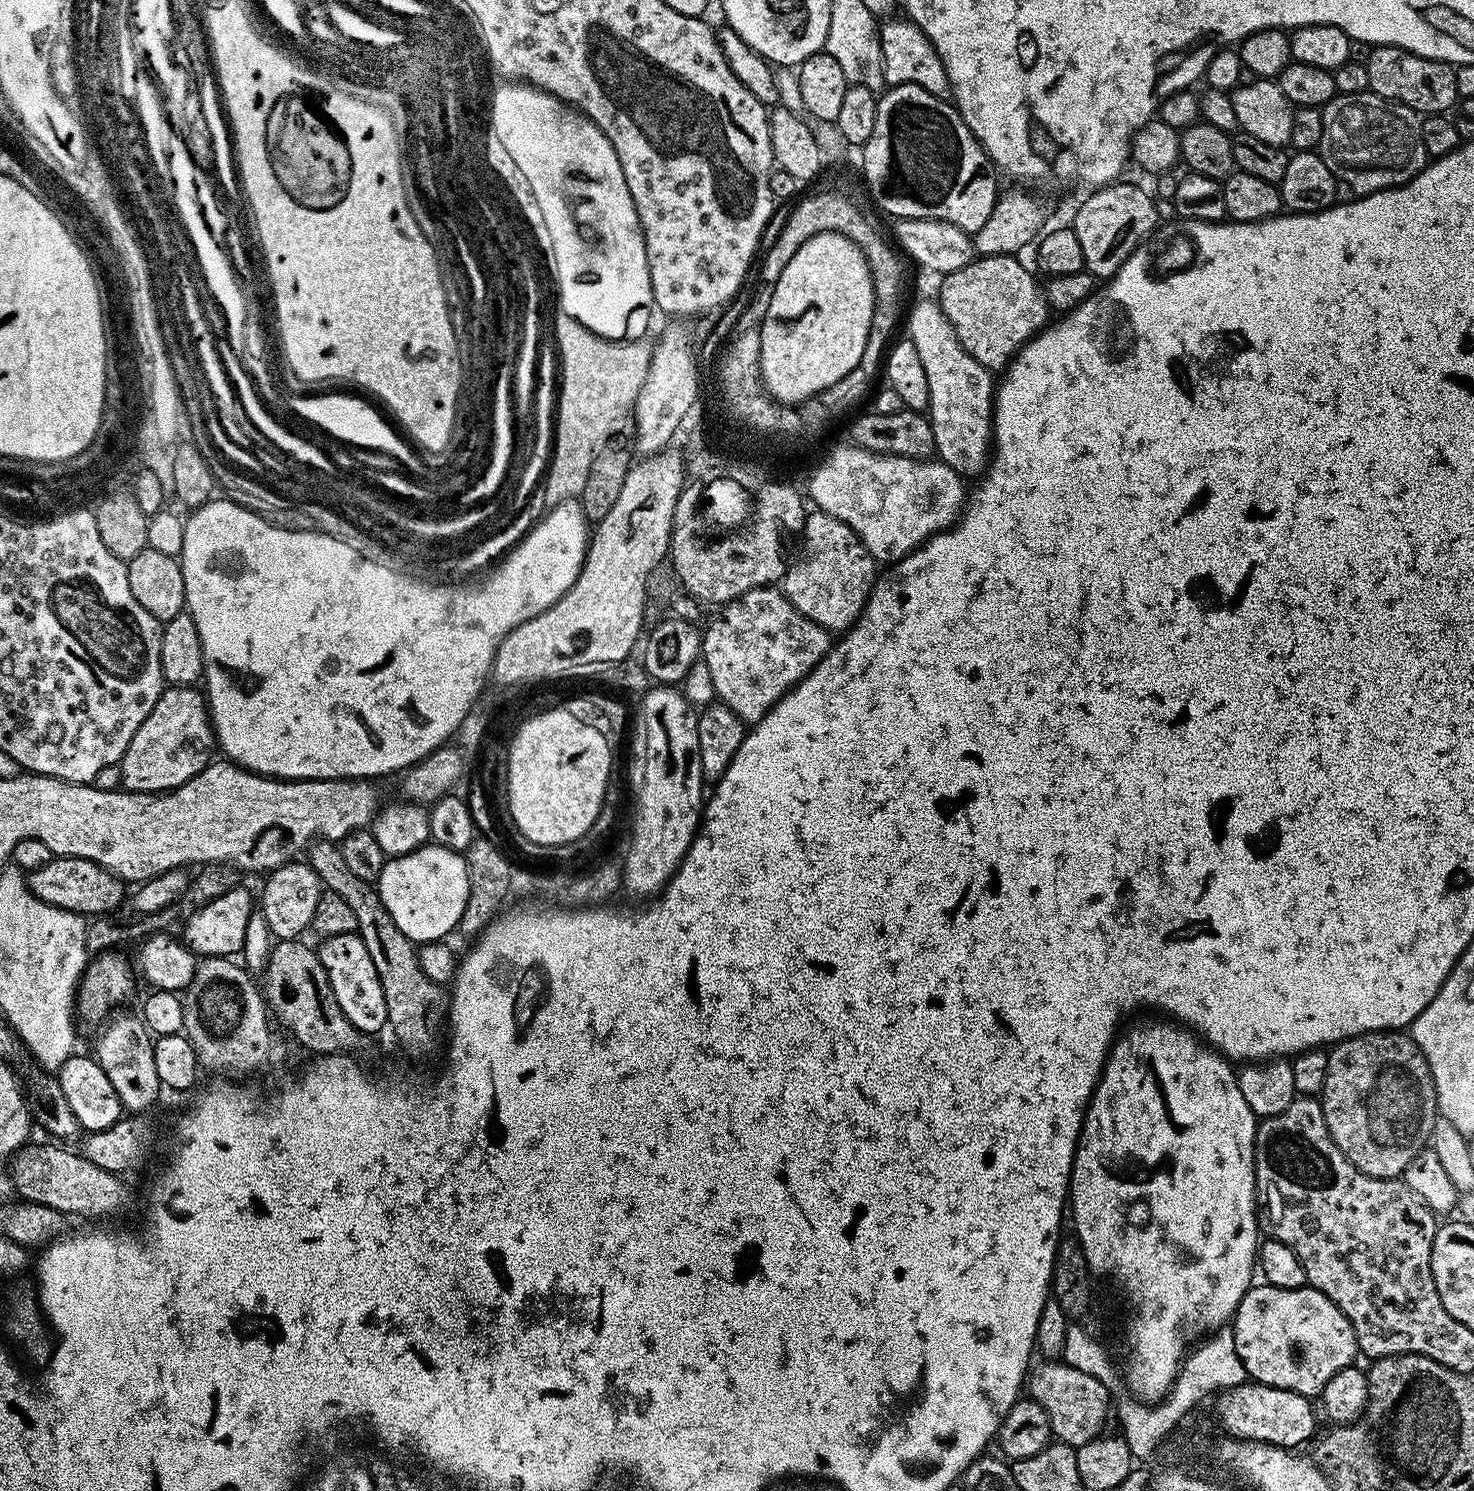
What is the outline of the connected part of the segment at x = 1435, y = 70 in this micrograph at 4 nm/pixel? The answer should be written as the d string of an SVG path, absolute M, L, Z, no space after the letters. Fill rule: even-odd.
M1381 44L1373 47L1367 66L1371 92L1410 106L1417 114L1448 114L1457 107L1456 68L1451 64Z

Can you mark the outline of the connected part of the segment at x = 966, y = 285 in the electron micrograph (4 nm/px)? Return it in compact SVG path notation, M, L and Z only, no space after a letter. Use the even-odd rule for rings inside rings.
M1015 255L980 256L939 281L938 303L958 342L989 370L1007 369L1013 356L1050 320L1043 287L1016 260Z

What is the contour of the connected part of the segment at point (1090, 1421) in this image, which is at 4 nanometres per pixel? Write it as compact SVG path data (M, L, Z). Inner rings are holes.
M1062 1360L1043 1361L1029 1371L1026 1380L1026 1390L1029 1397L1038 1401L1050 1418L1053 1437L1062 1444L1075 1449L1086 1442L1103 1435L1112 1414L1111 1389L1109 1385L1098 1381L1093 1375L1072 1368ZM1029 1391L1029 1392L1028 1392Z

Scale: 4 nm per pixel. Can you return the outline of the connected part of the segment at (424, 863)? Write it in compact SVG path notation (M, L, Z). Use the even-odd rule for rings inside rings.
M435 842L423 844L405 856L385 859L374 887L398 930L420 946L443 941L447 932L457 931L471 894L465 857Z

